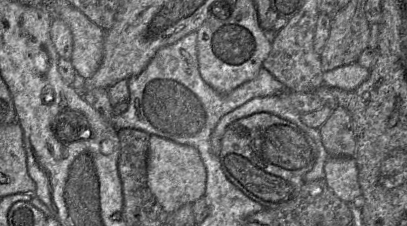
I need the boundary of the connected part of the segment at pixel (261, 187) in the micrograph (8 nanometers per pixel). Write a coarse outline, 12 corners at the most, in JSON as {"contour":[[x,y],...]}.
{"contour":[[258,112],[228,125],[224,174],[264,209],[296,199],[316,161],[297,124]]}

